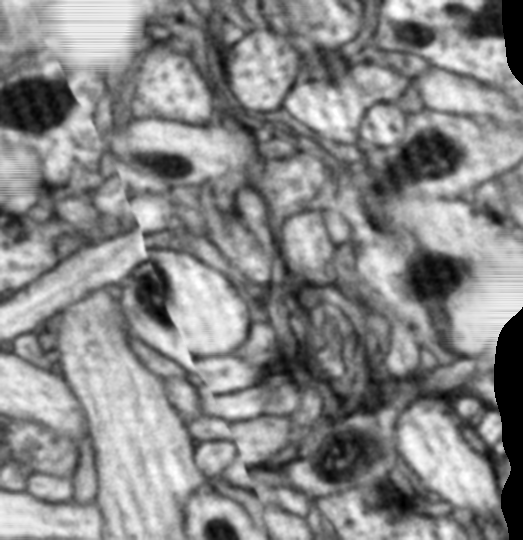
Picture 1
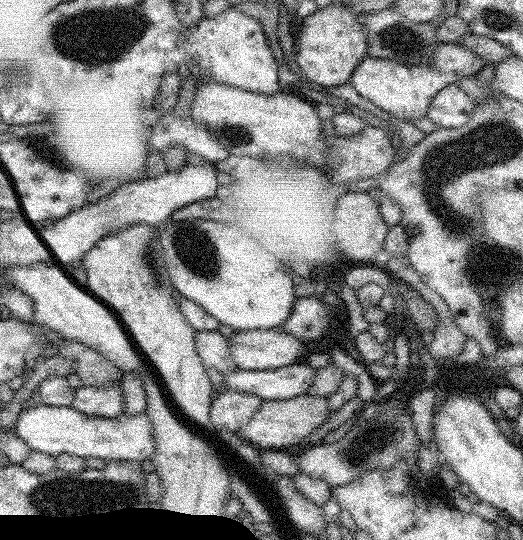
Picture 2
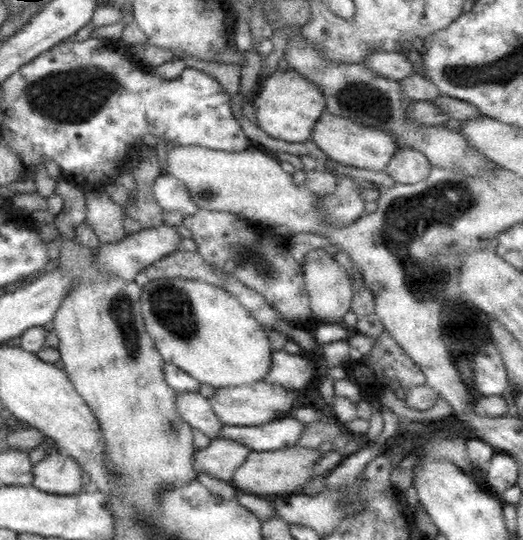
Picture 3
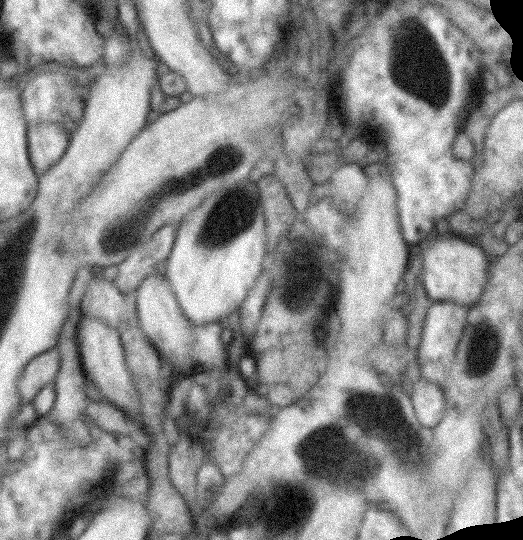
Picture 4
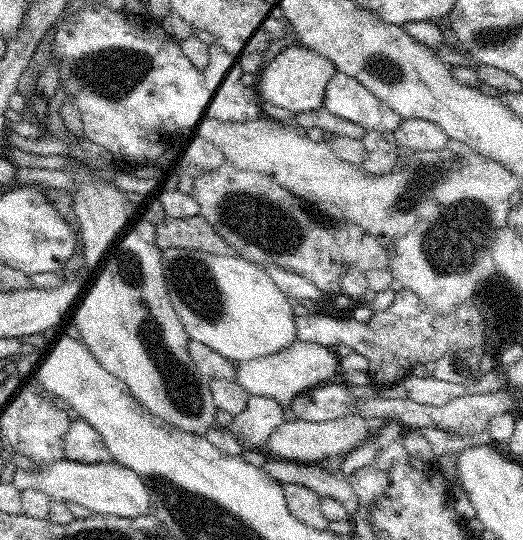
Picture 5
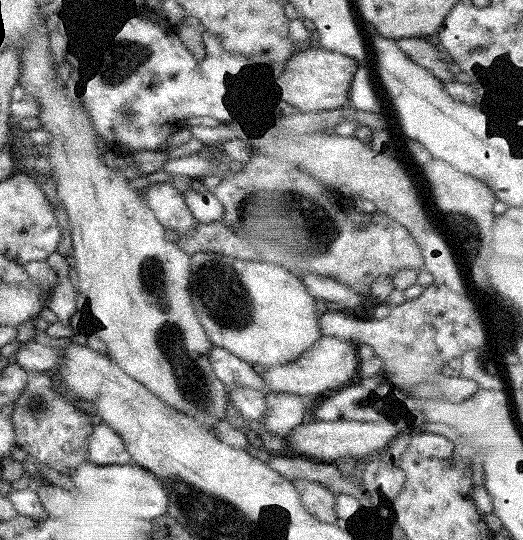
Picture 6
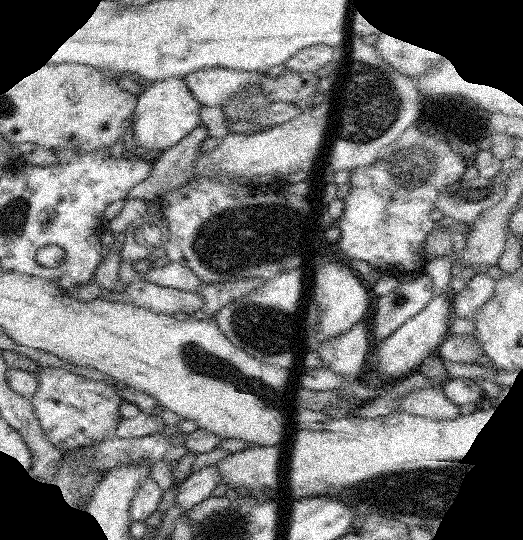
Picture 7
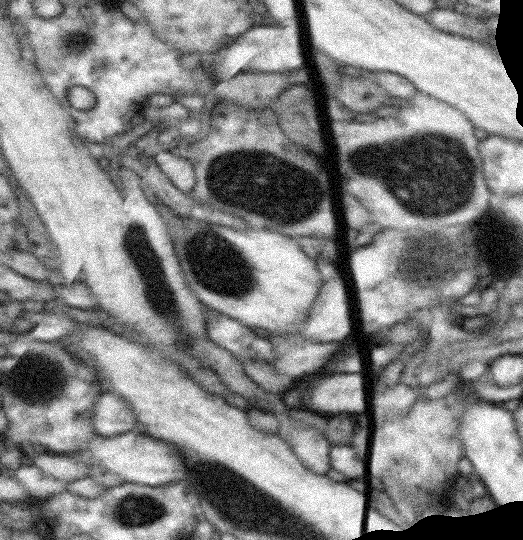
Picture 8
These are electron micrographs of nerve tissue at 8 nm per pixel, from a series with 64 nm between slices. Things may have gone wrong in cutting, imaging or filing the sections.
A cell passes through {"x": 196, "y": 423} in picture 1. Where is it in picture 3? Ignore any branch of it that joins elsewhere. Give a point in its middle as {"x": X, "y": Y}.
{"x": 282, "y": 433}

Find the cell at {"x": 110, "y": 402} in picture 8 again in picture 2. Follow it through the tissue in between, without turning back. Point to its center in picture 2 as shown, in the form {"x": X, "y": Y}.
{"x": 99, "y": 401}

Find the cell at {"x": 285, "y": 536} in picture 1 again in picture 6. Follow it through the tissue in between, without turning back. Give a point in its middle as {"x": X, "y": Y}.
{"x": 318, "y": 501}

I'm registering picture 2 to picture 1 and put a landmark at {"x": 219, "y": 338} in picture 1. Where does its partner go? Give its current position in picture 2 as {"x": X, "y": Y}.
{"x": 260, "y": 312}

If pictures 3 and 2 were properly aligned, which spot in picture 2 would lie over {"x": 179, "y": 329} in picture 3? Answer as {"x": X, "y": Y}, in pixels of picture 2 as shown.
{"x": 204, "y": 272}

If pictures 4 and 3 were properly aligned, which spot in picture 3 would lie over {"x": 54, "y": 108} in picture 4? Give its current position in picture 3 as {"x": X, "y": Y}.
{"x": 27, "y": 457}

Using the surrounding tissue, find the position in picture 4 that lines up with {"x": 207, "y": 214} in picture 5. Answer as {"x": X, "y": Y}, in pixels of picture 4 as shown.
{"x": 298, "y": 217}

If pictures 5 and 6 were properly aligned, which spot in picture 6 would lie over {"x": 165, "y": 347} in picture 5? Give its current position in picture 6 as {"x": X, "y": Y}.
{"x": 183, "y": 350}

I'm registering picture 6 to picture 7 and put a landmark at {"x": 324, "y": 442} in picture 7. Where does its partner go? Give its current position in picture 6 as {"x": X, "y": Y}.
{"x": 204, "y": 442}

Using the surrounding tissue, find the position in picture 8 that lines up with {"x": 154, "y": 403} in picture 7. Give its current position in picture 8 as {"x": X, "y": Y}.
{"x": 48, "y": 254}

